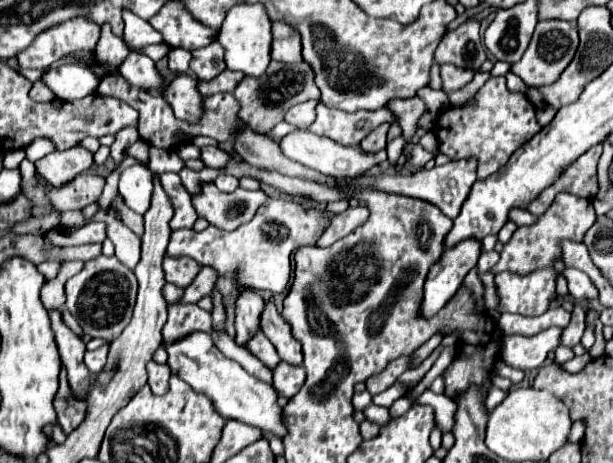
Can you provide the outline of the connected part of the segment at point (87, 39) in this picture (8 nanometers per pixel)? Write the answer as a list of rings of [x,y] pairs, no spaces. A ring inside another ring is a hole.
[[[86,18],[66,20],[46,32],[42,32],[30,48],[18,54],[22,68],[46,70],[60,56],[76,50],[92,50],[100,38],[100,26]]]

